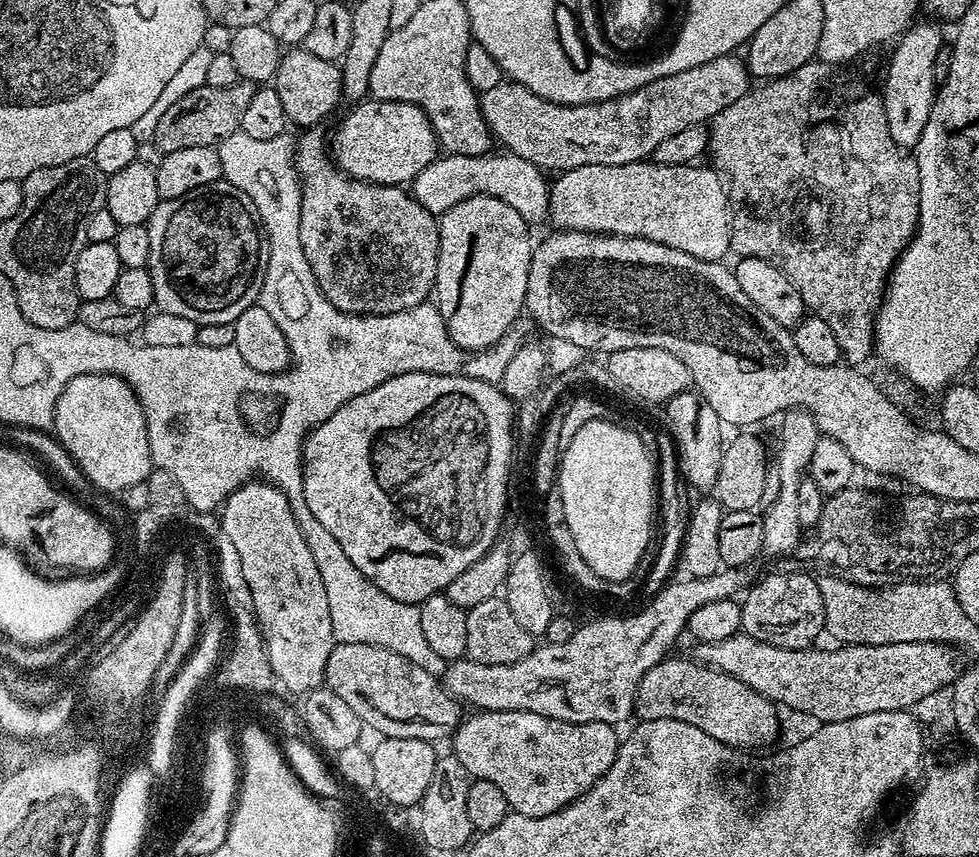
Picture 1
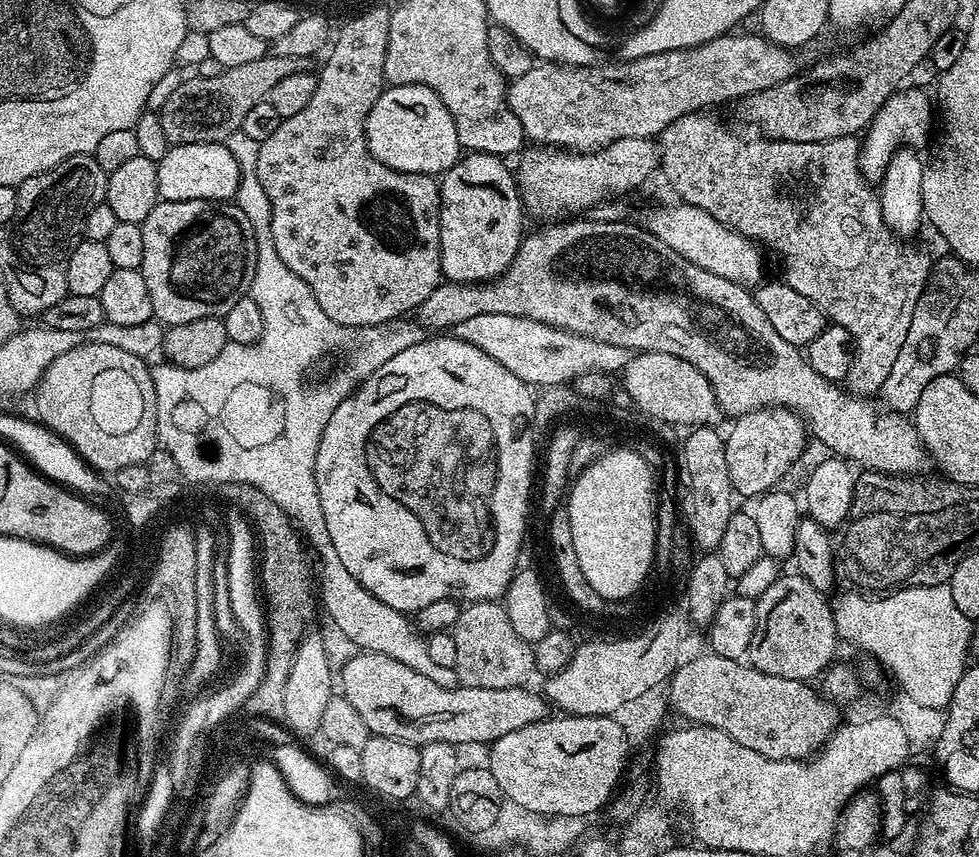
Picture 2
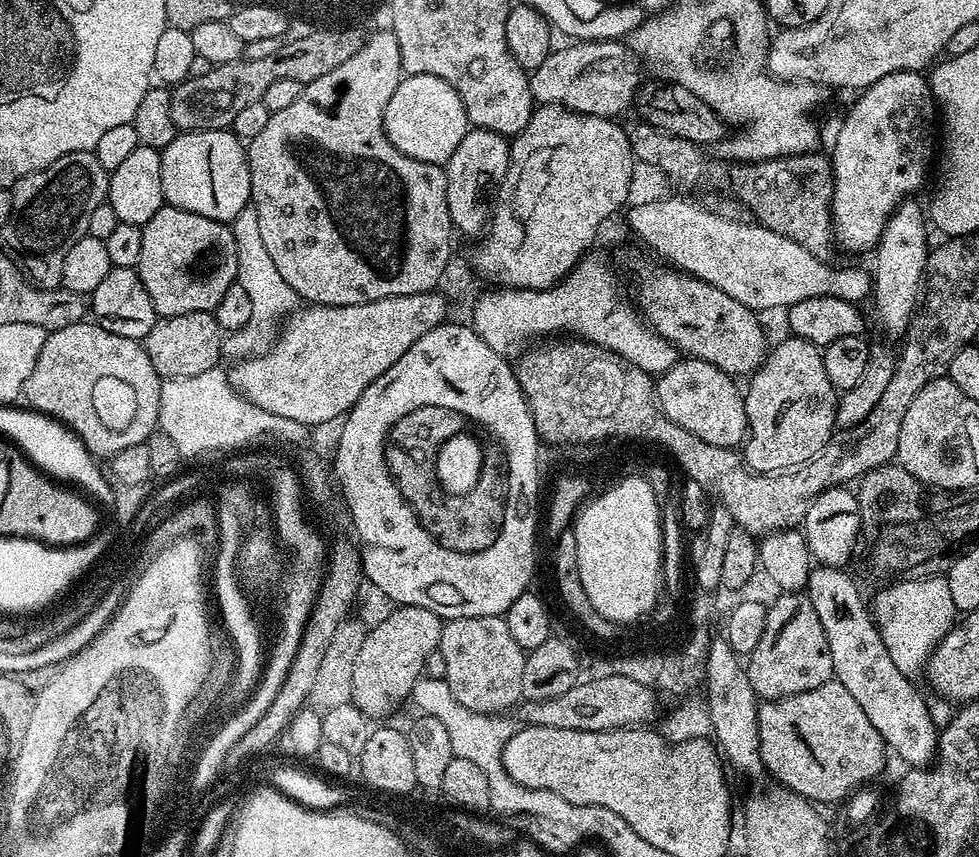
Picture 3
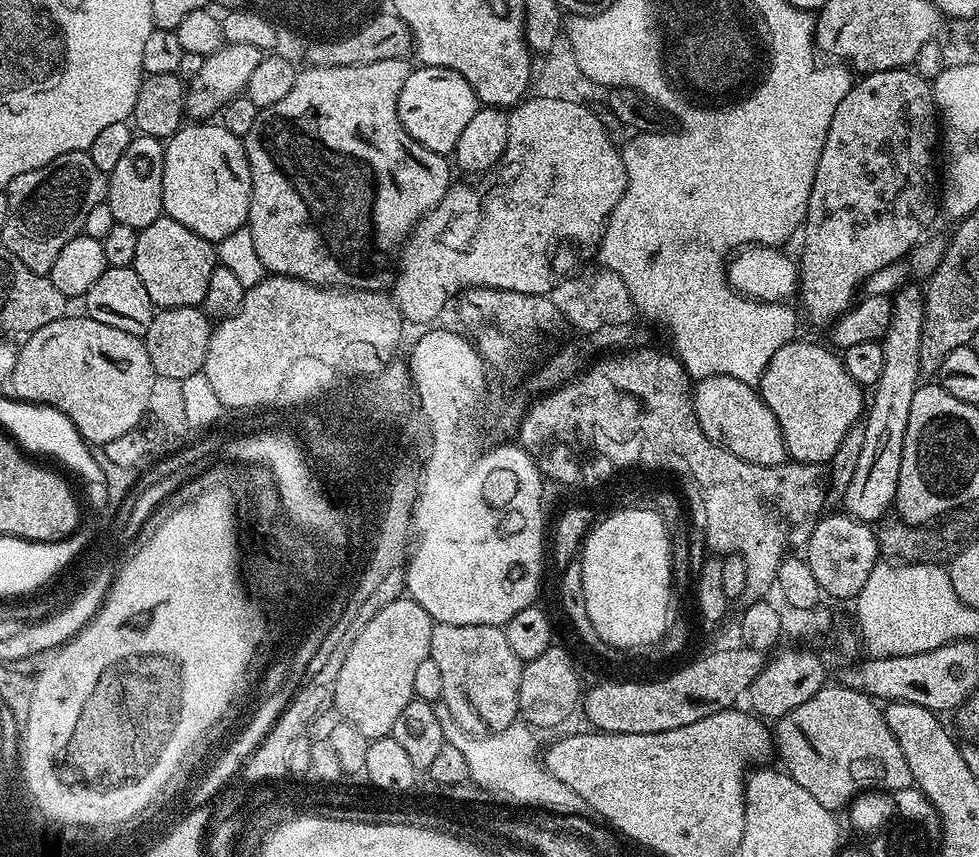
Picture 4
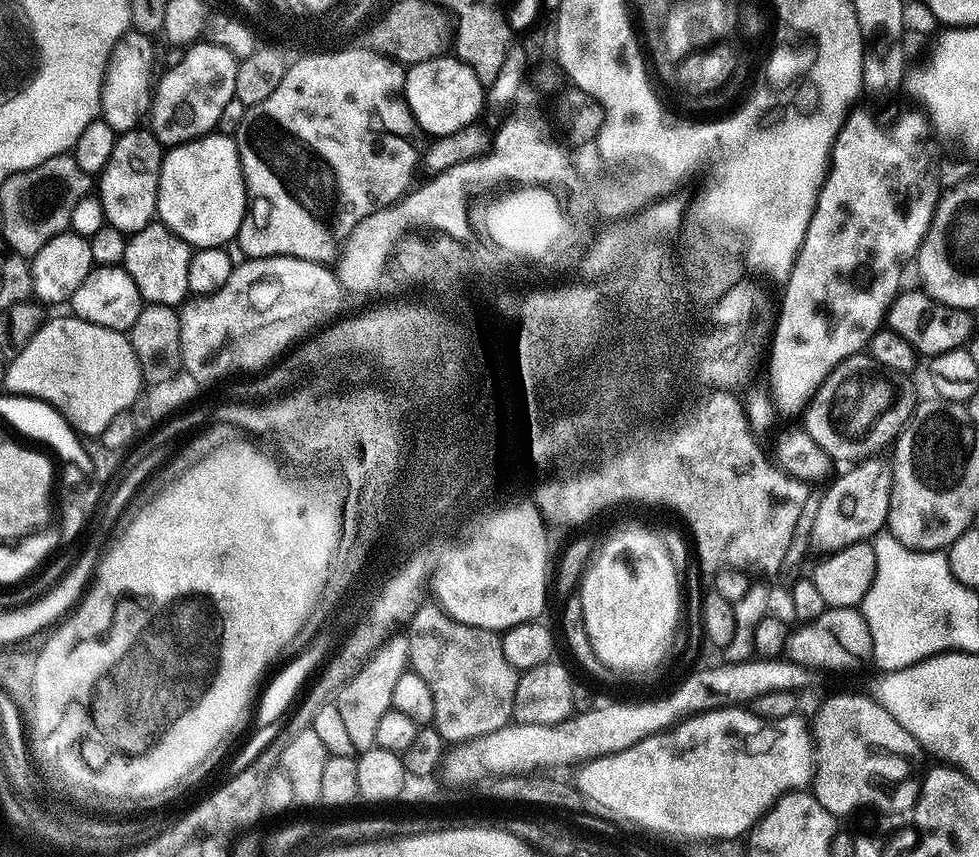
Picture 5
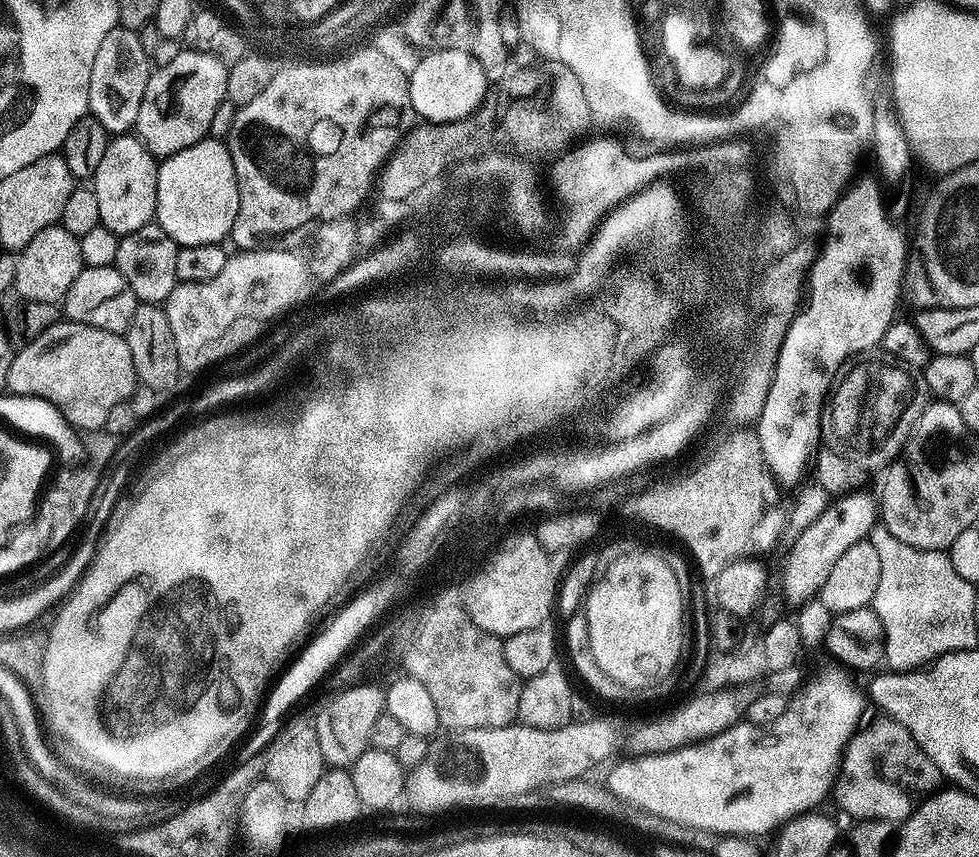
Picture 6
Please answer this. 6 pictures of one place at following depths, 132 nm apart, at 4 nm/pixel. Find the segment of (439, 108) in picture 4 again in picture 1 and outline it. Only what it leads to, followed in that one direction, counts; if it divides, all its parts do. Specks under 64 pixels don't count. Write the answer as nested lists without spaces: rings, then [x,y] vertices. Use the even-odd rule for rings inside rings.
[[[364,98],[357,108],[348,112],[348,117],[336,128],[336,137],[330,140],[330,156],[337,168],[353,180],[364,180],[367,184],[407,185],[418,173],[438,156],[436,135],[428,115],[410,102],[386,102]]]

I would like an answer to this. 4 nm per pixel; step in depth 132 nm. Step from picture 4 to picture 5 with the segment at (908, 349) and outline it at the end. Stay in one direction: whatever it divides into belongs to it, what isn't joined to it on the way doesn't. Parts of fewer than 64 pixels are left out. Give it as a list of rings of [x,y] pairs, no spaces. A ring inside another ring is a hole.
[[[879,455],[869,456],[868,459],[862,460],[851,465],[852,468],[849,472],[844,472],[828,489],[824,492],[824,497],[818,500],[818,515],[814,520],[814,534],[812,535],[812,548],[818,550],[822,548],[824,552],[833,552],[839,548],[845,548],[850,544],[859,544],[861,542],[868,542],[873,539],[887,525],[888,523],[888,511],[890,510],[890,490],[892,489],[892,466],[887,459],[879,460]]]

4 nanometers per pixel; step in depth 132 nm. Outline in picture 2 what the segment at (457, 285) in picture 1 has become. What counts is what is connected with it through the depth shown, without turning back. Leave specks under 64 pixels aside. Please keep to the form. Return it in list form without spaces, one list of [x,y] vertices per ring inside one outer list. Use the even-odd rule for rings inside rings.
[[[468,152],[439,177],[440,271],[445,281],[487,282],[501,276],[514,262],[526,235],[526,209],[513,169],[504,164],[499,156]]]

